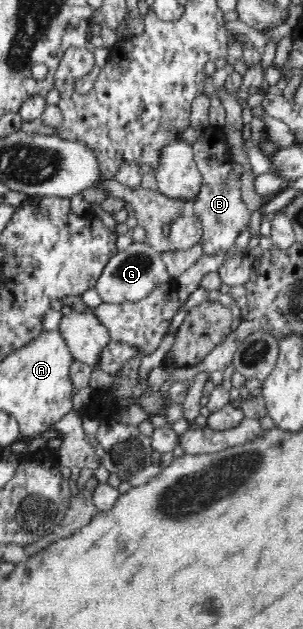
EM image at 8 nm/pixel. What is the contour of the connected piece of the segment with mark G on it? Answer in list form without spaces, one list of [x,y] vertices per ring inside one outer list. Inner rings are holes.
[[[147,241],[132,242],[120,253],[114,253],[107,261],[93,288],[96,289],[96,293],[100,295],[101,301],[104,303],[133,303],[146,297],[157,285],[170,279],[160,252],[152,248]]]

